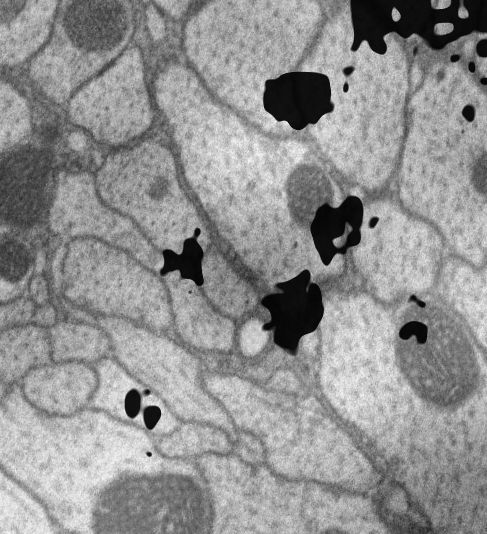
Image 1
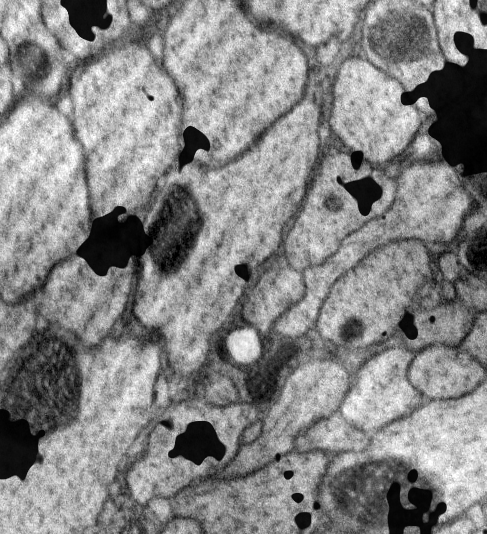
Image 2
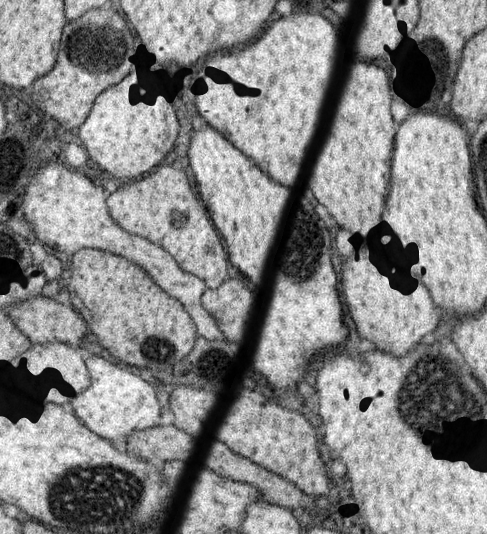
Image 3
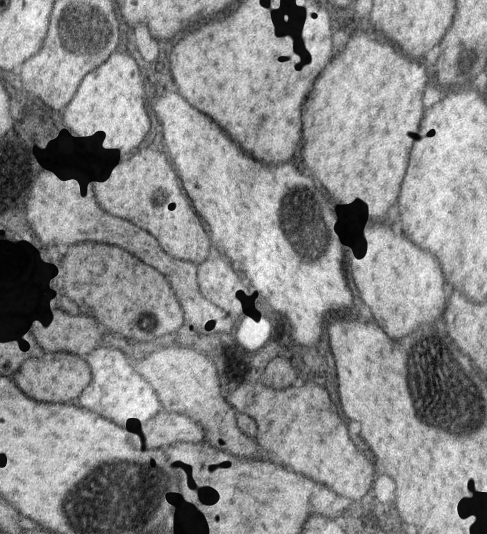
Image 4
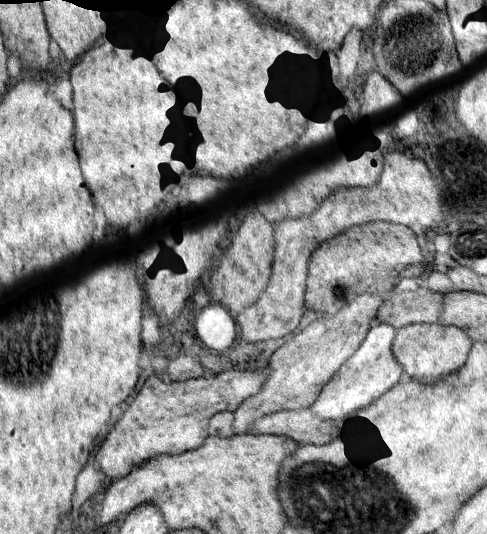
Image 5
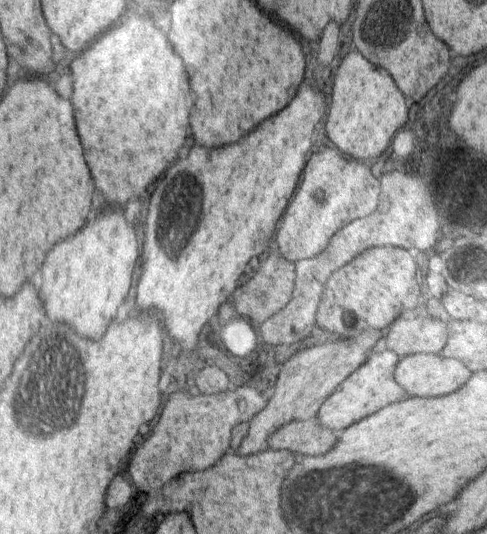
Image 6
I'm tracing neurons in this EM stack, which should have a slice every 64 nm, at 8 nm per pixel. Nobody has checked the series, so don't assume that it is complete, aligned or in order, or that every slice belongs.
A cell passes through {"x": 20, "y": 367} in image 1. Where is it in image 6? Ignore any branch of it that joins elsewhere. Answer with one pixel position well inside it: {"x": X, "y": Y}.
{"x": 483, "y": 346}

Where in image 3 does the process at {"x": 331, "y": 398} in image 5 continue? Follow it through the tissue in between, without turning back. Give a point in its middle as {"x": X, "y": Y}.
{"x": 117, "y": 401}

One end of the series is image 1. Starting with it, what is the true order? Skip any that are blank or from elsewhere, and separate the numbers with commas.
1, 5, 6, 4, 2, 3

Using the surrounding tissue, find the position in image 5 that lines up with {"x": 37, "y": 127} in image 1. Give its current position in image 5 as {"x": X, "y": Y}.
{"x": 446, "y": 108}

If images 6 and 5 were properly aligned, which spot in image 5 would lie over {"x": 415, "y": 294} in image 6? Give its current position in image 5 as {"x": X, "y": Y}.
{"x": 419, "y": 266}

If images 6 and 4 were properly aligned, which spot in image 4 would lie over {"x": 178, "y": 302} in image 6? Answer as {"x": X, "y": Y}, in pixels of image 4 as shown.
{"x": 307, "y": 292}

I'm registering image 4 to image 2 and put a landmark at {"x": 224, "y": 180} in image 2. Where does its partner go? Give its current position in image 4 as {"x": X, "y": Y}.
{"x": 256, "y": 186}

